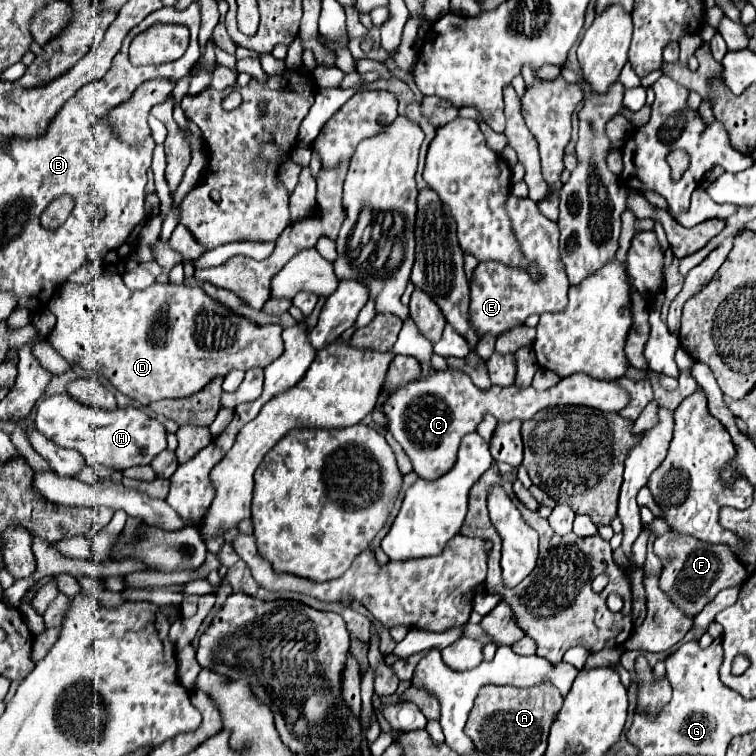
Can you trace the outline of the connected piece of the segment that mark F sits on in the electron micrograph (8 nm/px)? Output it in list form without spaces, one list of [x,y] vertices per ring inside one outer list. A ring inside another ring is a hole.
[[[667,532],[665,536],[655,540],[653,550],[663,564],[663,572],[659,578],[661,590],[689,618],[695,618],[703,610],[703,606],[717,596],[717,592],[721,592],[723,588],[739,586],[749,576],[745,566],[727,546],[709,544],[693,536],[677,536],[673,532]]]

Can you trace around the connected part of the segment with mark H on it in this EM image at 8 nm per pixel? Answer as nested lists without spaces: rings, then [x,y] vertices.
[[[55,394],[45,398],[37,408],[37,430],[61,448],[79,450],[91,466],[113,466],[125,470],[137,464],[151,464],[151,460],[167,448],[167,430],[161,422],[147,416],[139,408],[99,410],[75,402],[69,394]]]

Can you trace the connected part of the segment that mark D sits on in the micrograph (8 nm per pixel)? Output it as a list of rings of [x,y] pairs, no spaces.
[[[105,266],[91,282],[87,282],[87,284],[73,284],[73,282],[67,282],[67,284],[63,284],[59,290],[57,290],[57,294],[51,298],[51,302],[49,302],[49,310],[57,316],[57,324],[55,324],[55,328],[51,330],[51,334],[49,334],[49,342],[51,342],[51,346],[55,348],[55,352],[59,352],[69,364],[81,364],[85,370],[97,370],[99,374],[103,374],[105,378],[109,378],[111,380],[111,384],[119,390],[119,392],[123,392],[125,396],[129,396],[129,398],[133,398],[133,400],[139,400],[143,406],[149,406],[151,402],[157,402],[157,400],[161,400],[161,398],[183,398],[183,396],[189,396],[189,394],[193,394],[193,392],[197,392],[197,390],[201,390],[209,380],[213,380],[215,376],[225,376],[225,374],[229,374],[231,370],[249,370],[249,368],[253,368],[253,366],[259,366],[259,368],[265,368],[267,364],[271,364],[273,360],[277,360],[279,356],[281,356],[281,352],[283,352],[283,340],[281,340],[281,326],[257,326],[257,324],[253,324],[253,322],[249,322],[249,320],[245,320],[243,316],[237,316],[237,314],[233,314],[231,310],[227,310],[225,306],[221,306],[219,302],[215,302],[215,300],[211,300],[201,288],[189,288],[189,286],[185,286],[185,284],[181,284],[181,286],[173,286],[173,284],[159,284],[159,282],[155,282],[155,284],[151,284],[149,288],[145,288],[145,290],[129,290],[127,286],[125,286],[125,282],[123,282],[123,278],[121,278],[121,274],[117,272],[117,266],[113,266],[113,272]]]

